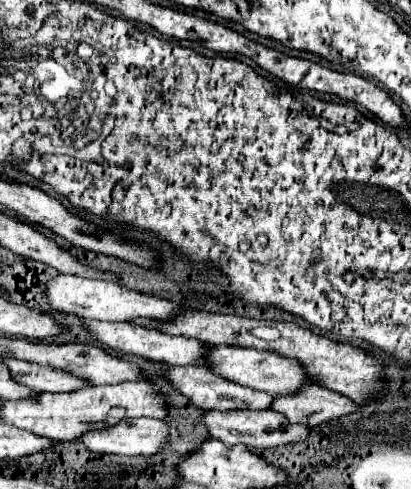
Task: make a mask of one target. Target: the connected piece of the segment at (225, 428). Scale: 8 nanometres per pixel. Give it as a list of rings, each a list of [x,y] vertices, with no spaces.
[[[241,409],[241,411],[205,411],[203,413],[203,425],[207,433],[211,433],[215,439],[225,441],[225,445],[247,445],[247,447],[277,447],[285,443],[297,443],[307,437],[309,427],[307,425],[291,425],[281,413],[271,409]]]

